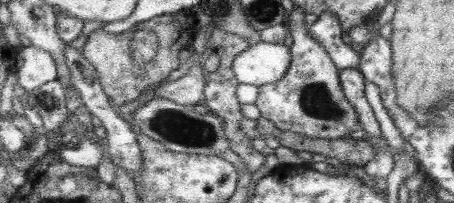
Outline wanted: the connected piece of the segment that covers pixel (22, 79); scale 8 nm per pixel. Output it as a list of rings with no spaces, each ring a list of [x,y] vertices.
[[[32,45],[19,46],[16,52],[22,59],[22,66],[16,71],[16,83],[25,90],[26,94],[56,79],[56,63],[50,54]]]

